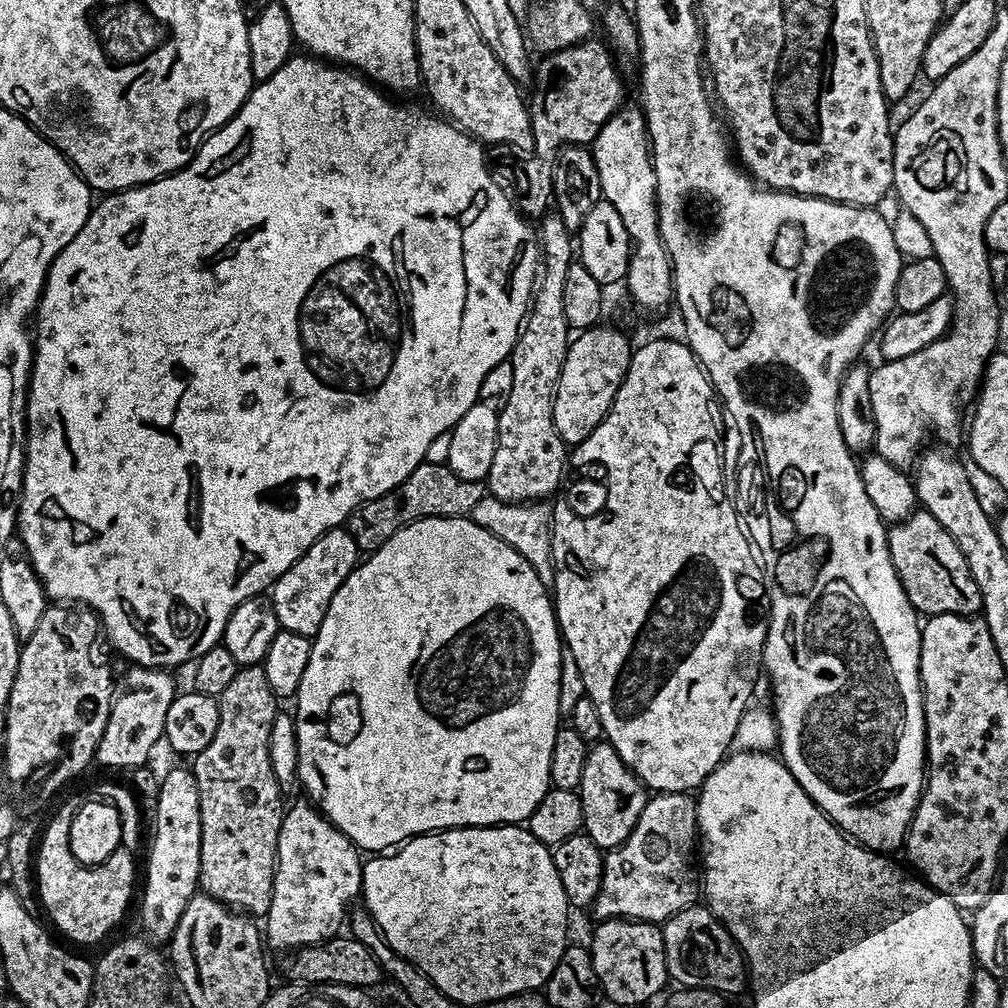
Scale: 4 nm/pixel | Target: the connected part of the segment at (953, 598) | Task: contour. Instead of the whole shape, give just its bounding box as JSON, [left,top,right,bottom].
[887,510,981,617]

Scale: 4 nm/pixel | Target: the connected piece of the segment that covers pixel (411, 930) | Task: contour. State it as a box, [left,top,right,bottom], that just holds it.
[360,824,570,1006]

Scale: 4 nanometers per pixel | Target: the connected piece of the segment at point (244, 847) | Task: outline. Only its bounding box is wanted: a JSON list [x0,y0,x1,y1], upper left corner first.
[190,664,286,917]

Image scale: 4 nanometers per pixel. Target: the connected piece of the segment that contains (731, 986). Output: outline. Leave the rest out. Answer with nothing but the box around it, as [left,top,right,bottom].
[663,906,749,998]

